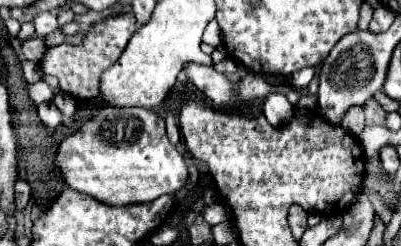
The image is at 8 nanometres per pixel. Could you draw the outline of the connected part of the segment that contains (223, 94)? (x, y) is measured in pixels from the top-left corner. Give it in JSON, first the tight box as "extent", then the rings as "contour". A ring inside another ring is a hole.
{"extent":[186,64,268,108],"contour":[[[188,64],[186,72],[188,72],[188,80],[214,106],[238,108],[238,104],[246,104],[256,98],[264,98],[268,94],[268,82],[260,74],[250,72],[250,78],[230,82],[224,74],[204,64]]]}

